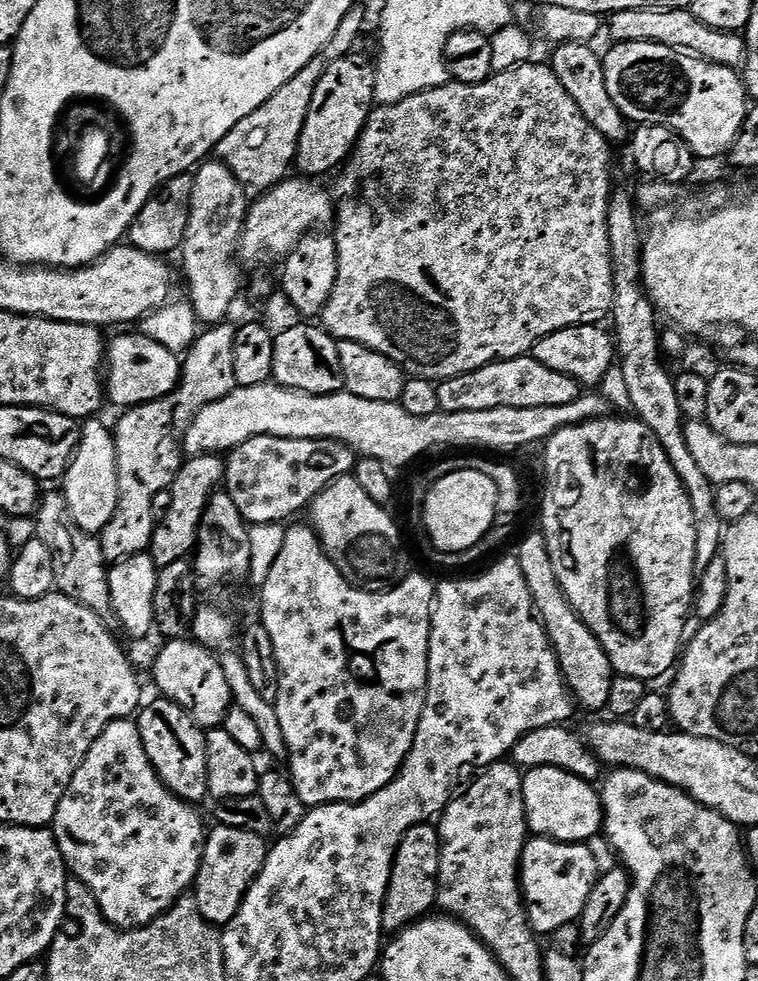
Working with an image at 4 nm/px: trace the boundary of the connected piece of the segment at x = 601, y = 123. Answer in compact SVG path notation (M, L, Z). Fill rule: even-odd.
M562 44L555 49L556 52L550 59L552 73L566 86L570 98L578 102L578 110L582 110L582 118L598 130L609 142L616 140L627 141L630 136L629 121L624 119L623 114L614 106L614 98L610 98L610 90L606 90L606 74L604 73L604 61L601 53L595 52L592 44Z

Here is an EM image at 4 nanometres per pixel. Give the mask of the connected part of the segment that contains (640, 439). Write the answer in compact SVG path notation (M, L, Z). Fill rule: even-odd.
M601 418L587 420L581 424L571 424L558 430L546 442L548 448L544 452L544 472L548 475L548 485L544 488L544 513L540 516L539 527L546 538L546 546L550 550L550 562L554 562L554 574L558 574L558 582L574 610L590 626L590 630L602 642L602 650L612 663L613 673L621 676L633 676L645 682L653 682L659 676L667 677L677 667L682 655L682 645L685 643L684 627L688 624L688 615L694 612L694 593L698 583L698 569L696 566L696 527L694 526L694 510L690 506L690 498L674 470L670 466L670 458L666 458L666 450L662 450L662 442L654 438L654 430L646 426L641 420L612 420ZM644 463L648 471L648 485L635 492L632 489L631 478L635 474L635 464Z

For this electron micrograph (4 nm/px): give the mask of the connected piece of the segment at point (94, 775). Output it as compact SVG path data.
M129 718L110 722L110 726L106 726L106 730L102 730L98 742L94 742L94 746L90 746L90 754L86 754L82 766L78 766L78 774L74 774L74 778L70 782L66 794L62 794L62 802L58 802L58 810L54 814L50 830L56 836L60 853L64 855L64 863L68 865L69 873L75 879L82 881L91 890L100 907L100 913L114 927L121 930L131 930L133 928L144 928L150 922L157 920L163 912L168 912L172 909L177 900L195 885L196 875L200 869L202 854L204 853L204 841L206 839L204 820L196 811L197 809L193 805L187 804L182 798L174 795L162 783L160 777L156 775L154 766L142 746L142 734L140 733L139 723L135 719Z

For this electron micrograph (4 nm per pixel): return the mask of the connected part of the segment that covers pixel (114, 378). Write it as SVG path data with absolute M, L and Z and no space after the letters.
M133 334L133 336L111 337L106 348L106 396L120 407L120 410L136 408L139 404L154 402L169 396L180 385L182 360L166 346L158 346L154 338Z

